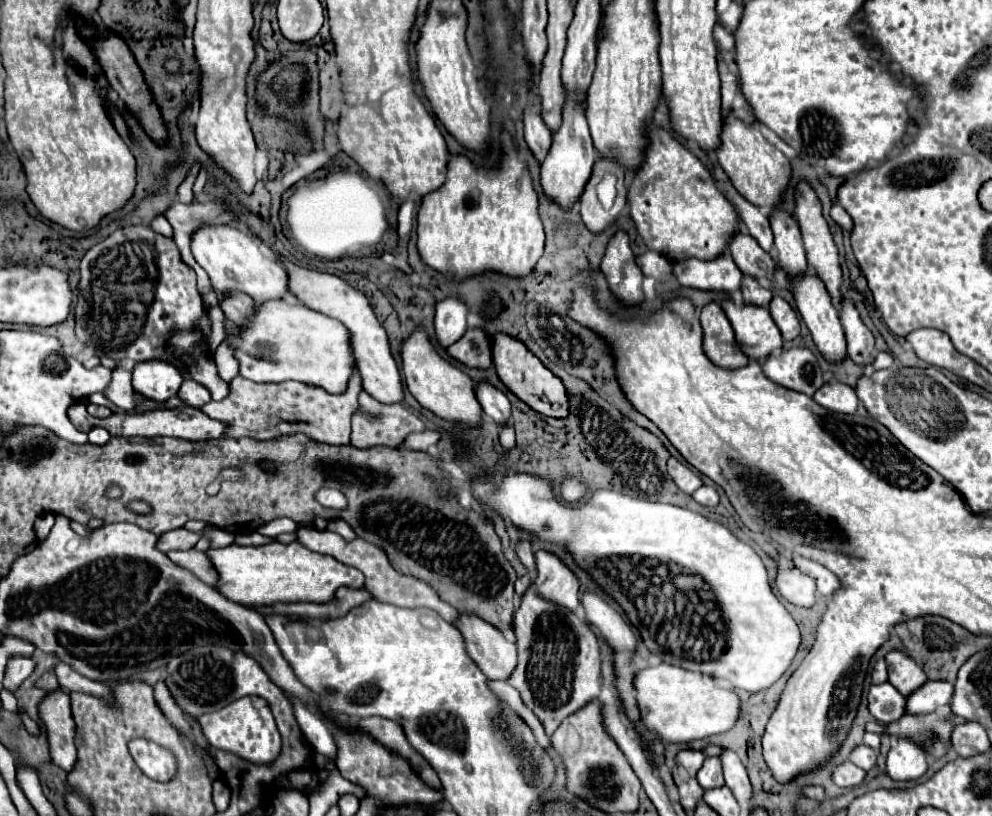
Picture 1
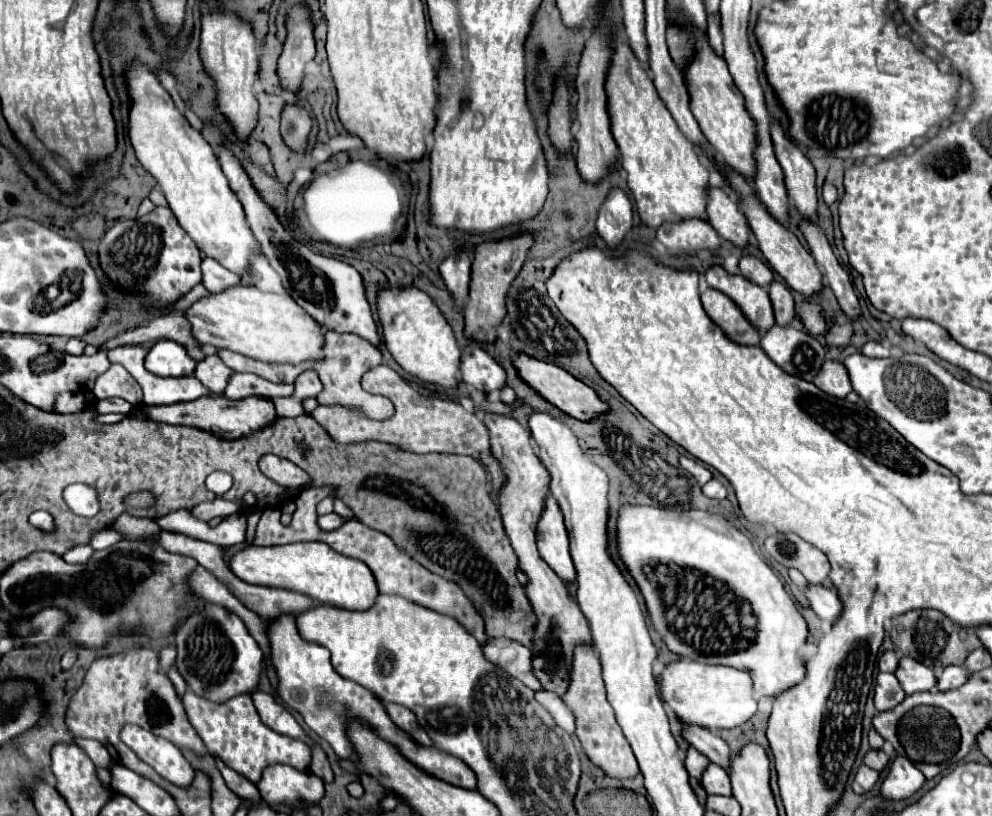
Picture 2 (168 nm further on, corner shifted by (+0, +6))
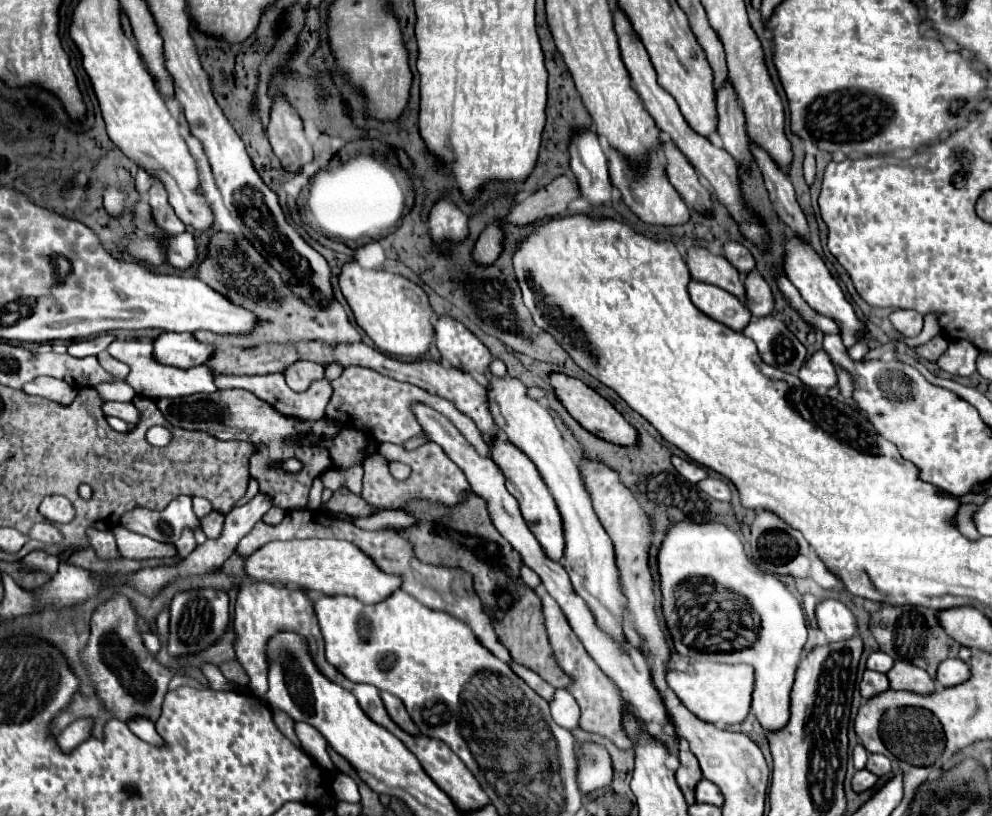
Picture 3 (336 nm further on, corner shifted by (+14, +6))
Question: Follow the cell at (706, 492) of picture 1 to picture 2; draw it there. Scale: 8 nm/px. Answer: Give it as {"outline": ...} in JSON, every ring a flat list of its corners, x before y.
{"outline":[[709,480,709,482,703,486,703,494,705,494,707,498,723,500,723,498,727,496,727,490,725,490,725,486,723,486,721,482,717,482,717,480]]}

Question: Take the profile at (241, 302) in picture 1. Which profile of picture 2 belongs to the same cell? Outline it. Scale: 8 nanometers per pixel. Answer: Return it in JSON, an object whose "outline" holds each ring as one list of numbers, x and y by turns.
{"outline":[[205,258,203,264,201,264,201,270,203,270,203,284,213,294,241,284,241,278,237,274,231,274,223,266,219,266,219,262,215,262,213,258]]}

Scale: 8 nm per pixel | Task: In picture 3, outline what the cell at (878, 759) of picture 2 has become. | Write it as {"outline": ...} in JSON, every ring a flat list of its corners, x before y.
{"outline":[[869,754,867,770,877,774,877,776,885,776,885,774,889,774,893,770,893,762,891,762,891,758,887,758,883,754]]}

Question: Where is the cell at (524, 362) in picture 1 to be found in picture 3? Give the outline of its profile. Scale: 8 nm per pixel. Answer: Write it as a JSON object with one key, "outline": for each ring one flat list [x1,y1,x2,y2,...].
{"outline":[[551,374,551,386,555,388,555,394,559,396,559,400,563,402,563,406,569,410,569,414,589,432,593,432,595,436,607,440,607,442,615,442,619,446,633,446,639,440,637,430,613,408,613,404,609,400,605,400,603,396,599,396,593,388,589,388,587,384,583,384,577,378,569,378,565,374]]}

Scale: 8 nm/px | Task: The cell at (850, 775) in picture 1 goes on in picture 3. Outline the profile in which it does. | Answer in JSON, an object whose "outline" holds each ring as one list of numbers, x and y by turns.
{"outline":[[859,770,859,772,855,772,855,776,853,776,853,790,855,792,865,792,865,790,869,790,869,788,873,788,875,784,877,784,877,776,875,774,871,774,869,770]]}

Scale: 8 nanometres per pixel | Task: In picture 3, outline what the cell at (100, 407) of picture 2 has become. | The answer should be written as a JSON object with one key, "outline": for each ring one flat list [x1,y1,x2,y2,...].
{"outline":[[105,402,103,410,105,410,107,416,117,416,117,418,125,420,131,426,135,426,139,422,139,418,141,418,141,412,131,402,129,404,123,404,123,402]]}

